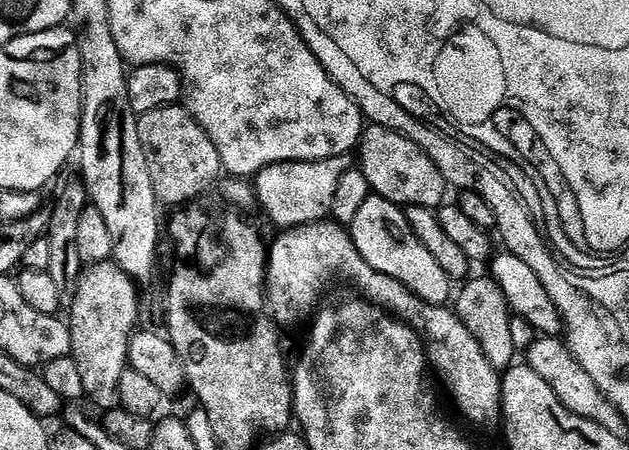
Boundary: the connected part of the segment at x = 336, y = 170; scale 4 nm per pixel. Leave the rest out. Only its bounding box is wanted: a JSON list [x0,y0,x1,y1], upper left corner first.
[252,157,348,229]

